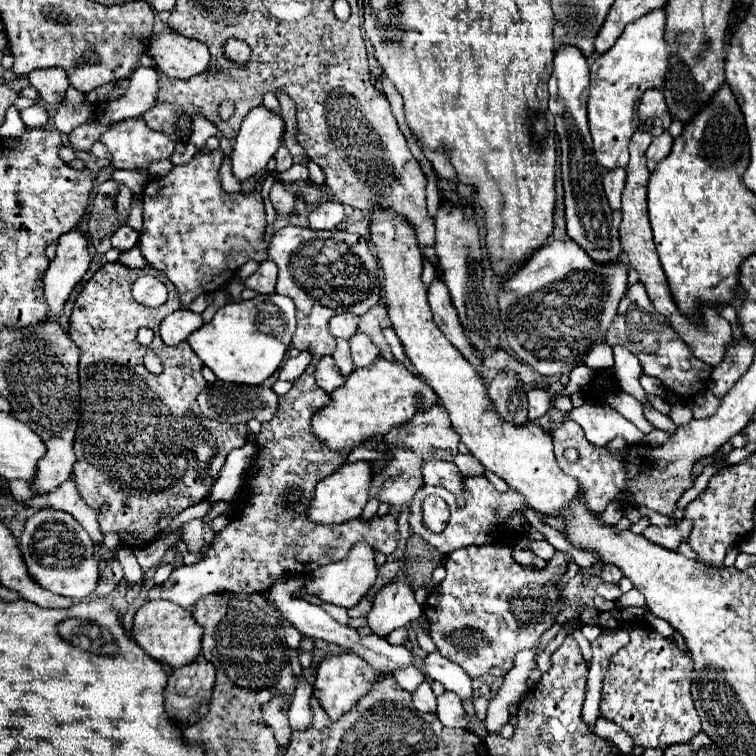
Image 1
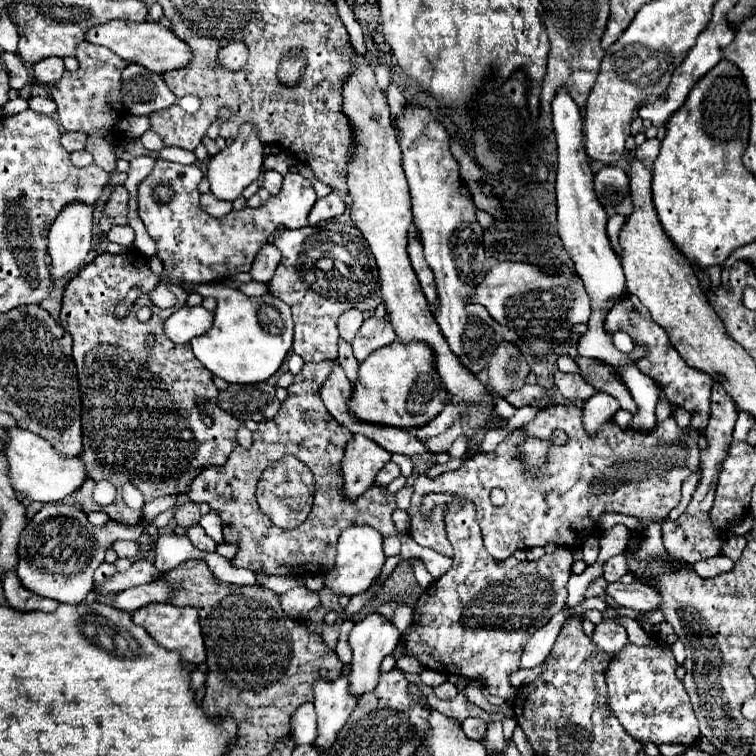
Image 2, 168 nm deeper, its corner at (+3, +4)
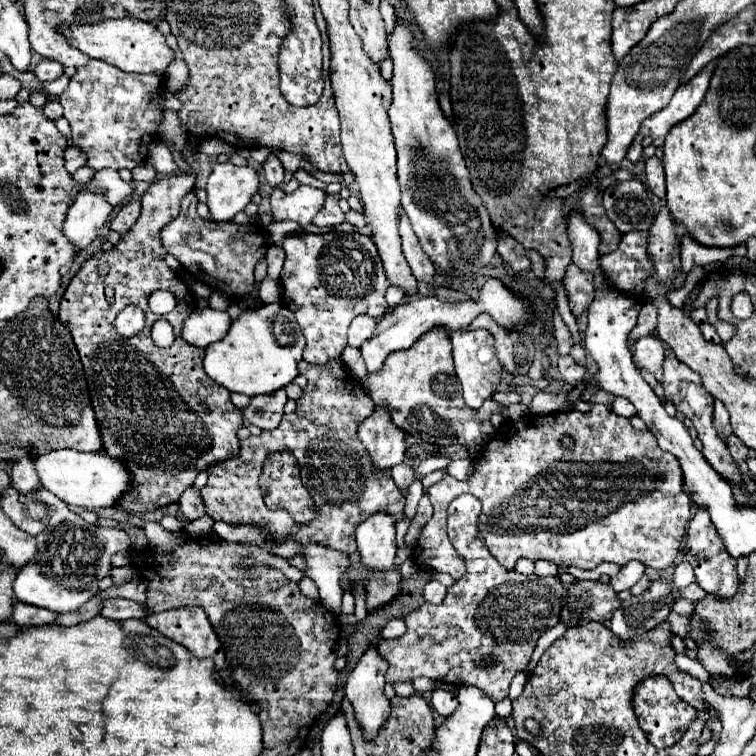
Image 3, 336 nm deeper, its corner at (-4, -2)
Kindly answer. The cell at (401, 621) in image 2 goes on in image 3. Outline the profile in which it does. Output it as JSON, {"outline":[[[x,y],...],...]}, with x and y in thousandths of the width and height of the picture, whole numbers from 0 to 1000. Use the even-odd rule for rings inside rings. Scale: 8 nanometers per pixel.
{"outline":[[[521,817],[508,828],[503,844],[529,844],[532,839],[534,839],[534,817]]]}

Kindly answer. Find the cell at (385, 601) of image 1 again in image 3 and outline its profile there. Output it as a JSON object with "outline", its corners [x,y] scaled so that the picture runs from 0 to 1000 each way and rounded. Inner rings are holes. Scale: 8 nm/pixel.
{"outline":[[[489,854],[481,862],[481,868],[476,870],[476,876],[471,878],[471,884],[463,889],[458,910],[455,910],[460,926],[466,929],[471,952],[474,952],[484,979],[495,979],[516,947],[516,926],[508,921],[508,905],[511,905],[508,892],[511,892],[511,886],[513,886],[513,878],[508,876],[508,870],[503,870],[503,865],[497,865],[497,857]]]}

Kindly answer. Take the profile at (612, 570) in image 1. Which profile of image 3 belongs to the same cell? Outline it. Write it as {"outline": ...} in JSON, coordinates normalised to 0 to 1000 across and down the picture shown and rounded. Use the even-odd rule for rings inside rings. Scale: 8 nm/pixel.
{"outline":[[[831,743],[831,749],[823,749],[820,757],[815,762],[810,762],[807,775],[815,783],[833,780],[849,762],[852,762],[852,746],[849,743]]]}

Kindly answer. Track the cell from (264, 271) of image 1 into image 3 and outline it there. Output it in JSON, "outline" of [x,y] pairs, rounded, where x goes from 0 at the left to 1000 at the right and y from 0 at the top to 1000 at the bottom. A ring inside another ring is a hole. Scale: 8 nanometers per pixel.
{"outline":[[[357,325],[352,333],[352,347],[354,347],[354,365],[368,370],[376,349],[376,331],[370,325]]]}

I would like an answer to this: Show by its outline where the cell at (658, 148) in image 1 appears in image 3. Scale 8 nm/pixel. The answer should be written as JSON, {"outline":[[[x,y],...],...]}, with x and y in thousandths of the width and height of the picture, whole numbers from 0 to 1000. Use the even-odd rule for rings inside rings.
{"outline":[[[868,206],[854,212],[854,246],[865,259],[870,259],[870,262],[881,259],[878,222],[876,222],[876,214]]]}

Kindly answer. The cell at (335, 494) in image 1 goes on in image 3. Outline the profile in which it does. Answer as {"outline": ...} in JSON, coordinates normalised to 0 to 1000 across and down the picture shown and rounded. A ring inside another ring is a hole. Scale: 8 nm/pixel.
{"outline":[[[497,534],[492,550],[474,563],[474,579],[487,593],[497,616],[516,619],[534,611],[534,571],[519,558],[511,537]]]}

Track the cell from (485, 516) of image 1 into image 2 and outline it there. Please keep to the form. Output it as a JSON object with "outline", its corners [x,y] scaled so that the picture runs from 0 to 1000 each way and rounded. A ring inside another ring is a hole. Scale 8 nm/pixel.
{"outline":[[[724,534],[710,550],[687,569],[684,579],[668,579],[652,598],[631,598],[615,608],[610,619],[586,624],[578,632],[562,627],[546,638],[544,669],[538,675],[544,685],[541,709],[554,722],[570,725],[586,735],[599,737],[599,725],[589,704],[589,669],[573,675],[570,688],[554,680],[554,667],[565,651],[589,651],[607,661],[626,664],[631,675],[631,690],[636,696],[644,730],[665,741],[681,728],[697,728],[705,722],[721,722],[724,717],[739,722],[769,722],[771,714],[790,701],[790,685],[798,677],[819,677],[843,683],[848,688],[877,688],[901,661],[903,638],[925,619],[927,593],[922,579],[927,569],[914,563],[901,566],[893,553],[882,553],[861,571],[821,569],[813,558],[803,561],[790,579],[776,577],[769,561],[769,540],[750,534]],[[734,569],[750,574],[747,587],[731,587],[724,601],[721,619],[710,624],[694,624],[684,606],[684,582],[694,577],[716,577],[729,582]],[[660,643],[671,653],[671,664],[655,672],[647,664],[647,651]]]}

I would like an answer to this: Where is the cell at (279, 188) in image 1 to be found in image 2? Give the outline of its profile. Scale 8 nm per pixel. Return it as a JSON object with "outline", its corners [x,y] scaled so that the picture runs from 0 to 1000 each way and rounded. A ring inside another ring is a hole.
{"outline":[[[356,225],[356,228],[348,228],[348,249],[364,259],[372,254],[372,243],[374,243],[374,233],[364,225]]]}

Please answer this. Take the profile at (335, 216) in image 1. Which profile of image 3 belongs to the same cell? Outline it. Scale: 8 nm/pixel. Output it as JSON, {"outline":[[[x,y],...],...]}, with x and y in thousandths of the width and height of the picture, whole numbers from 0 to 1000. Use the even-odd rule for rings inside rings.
{"outline":[[[431,257],[431,267],[429,267],[429,272],[421,278],[421,283],[415,286],[415,296],[418,299],[442,299],[442,296],[450,296],[450,294],[455,294],[455,280],[450,278],[450,272],[447,272],[447,265],[450,265],[450,259],[447,257]]]}

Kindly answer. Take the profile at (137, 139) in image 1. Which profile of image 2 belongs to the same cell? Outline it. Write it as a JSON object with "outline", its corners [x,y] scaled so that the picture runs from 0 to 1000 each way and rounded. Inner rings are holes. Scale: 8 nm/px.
{"outline":[[[194,172],[189,180],[187,180],[187,188],[189,188],[189,193],[194,196],[194,198],[200,198],[200,201],[210,201],[218,190],[216,190],[216,185],[202,175],[202,172]]]}

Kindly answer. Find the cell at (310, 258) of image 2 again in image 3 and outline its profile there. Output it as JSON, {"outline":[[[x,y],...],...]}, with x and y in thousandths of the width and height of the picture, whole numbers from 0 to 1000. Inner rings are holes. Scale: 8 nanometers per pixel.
{"outline":[[[429,307],[426,310],[381,310],[373,320],[373,328],[378,331],[378,347],[376,357],[370,362],[370,373],[376,381],[376,402],[389,413],[392,426],[399,434],[399,442],[405,444],[405,460],[402,460],[402,476],[410,481],[429,481],[439,474],[447,474],[458,458],[458,439],[474,415],[489,415],[495,421],[505,421],[513,402],[508,397],[508,386],[516,376],[511,376],[511,362],[505,354],[505,344],[500,339],[497,323],[489,312],[468,310],[468,307]]]}

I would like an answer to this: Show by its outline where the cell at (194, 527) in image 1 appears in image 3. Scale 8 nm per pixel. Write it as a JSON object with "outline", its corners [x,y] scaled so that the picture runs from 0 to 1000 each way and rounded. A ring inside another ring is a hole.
{"outline":[[[246,646],[243,653],[238,656],[235,661],[238,667],[238,675],[241,675],[241,683],[251,690],[251,688],[259,688],[265,683],[270,683],[270,661],[265,656],[265,651],[259,646]]]}

